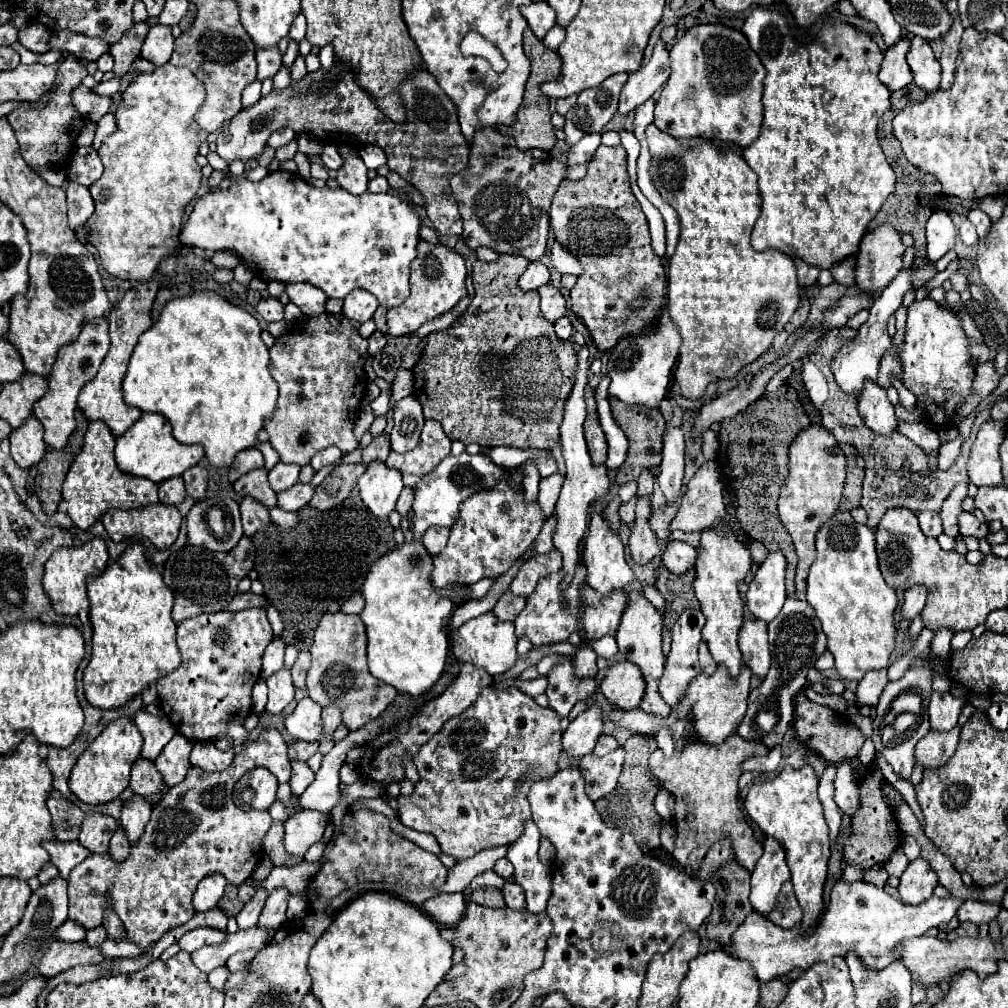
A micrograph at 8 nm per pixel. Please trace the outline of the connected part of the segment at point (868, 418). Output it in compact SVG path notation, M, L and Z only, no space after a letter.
M864 382L864 392L858 400L858 412L864 424L880 436L892 436L898 426L894 406L890 404L886 390L874 382Z

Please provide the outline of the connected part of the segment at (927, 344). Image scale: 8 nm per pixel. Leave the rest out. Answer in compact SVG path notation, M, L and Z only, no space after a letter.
M926 296L924 300L914 300L908 306L904 338L906 344L900 354L900 364L904 368L902 384L916 396L920 408L930 408L930 412L924 412L928 422L934 426L952 422L956 408L972 394L972 382L976 376L960 320L952 310Z

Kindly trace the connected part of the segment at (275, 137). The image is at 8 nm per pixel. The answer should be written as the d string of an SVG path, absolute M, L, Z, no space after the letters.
M276 130L276 134L272 134L272 138L268 138L268 146L270 148L282 148L286 146L290 140L294 140L294 132L292 130Z

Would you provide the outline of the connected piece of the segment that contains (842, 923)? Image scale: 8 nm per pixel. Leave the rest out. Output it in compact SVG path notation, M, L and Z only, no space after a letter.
M840 880L832 890L830 904L826 912L820 916L818 926L808 934L798 934L796 930L784 930L780 926L774 926L766 916L752 912L736 928L736 934L732 934L732 946L728 946L726 952L736 958L748 958L760 982L768 982L776 976L788 974L794 966L807 970L814 962L826 960L826 956L846 958L848 952L856 954L862 960L862 964L868 966L868 970L882 970L896 960L894 954L896 944L914 936L922 936L930 928L950 922L952 916L956 916L960 904L962 898L956 896L948 898L932 896L930 900L918 906L908 906L888 896L882 888L872 886L868 882L848 884Z

